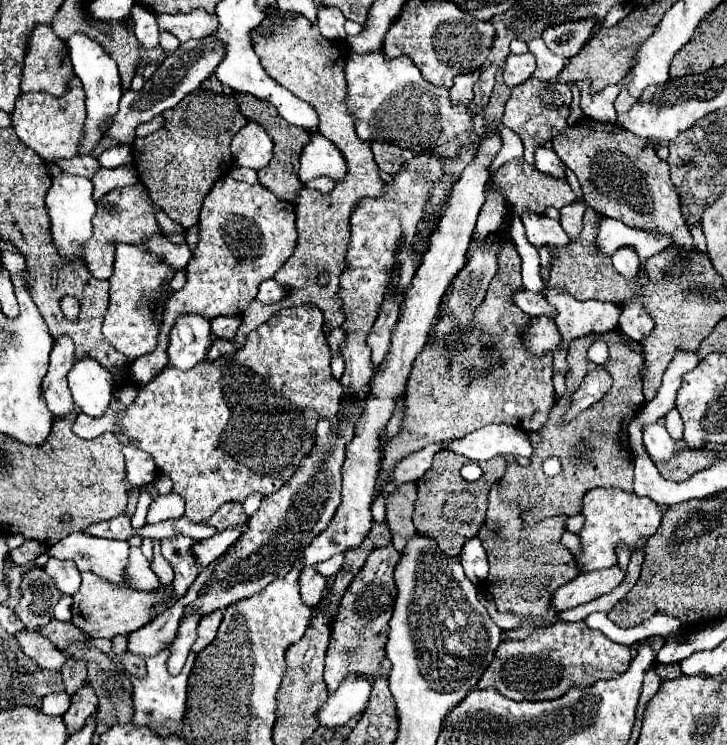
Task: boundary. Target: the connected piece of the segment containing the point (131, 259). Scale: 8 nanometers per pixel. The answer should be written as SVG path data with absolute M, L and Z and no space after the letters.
M117 245L115 271L109 277L109 307L103 321L103 335L121 355L129 357L131 363L137 357L149 355L157 347L157 337L161 331L161 313L165 311L165 299L173 295L173 289L169 287L171 279L173 273L169 273L169 265L165 265L165 261L161 261L159 257L153 257L153 253L145 253L145 249L135 245Z

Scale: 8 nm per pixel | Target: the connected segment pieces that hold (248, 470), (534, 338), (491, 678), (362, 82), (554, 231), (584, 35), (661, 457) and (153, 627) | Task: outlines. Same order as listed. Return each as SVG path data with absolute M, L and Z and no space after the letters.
M297 305L297 307L291 307L291 309L281 309L269 321L265 321L263 325L253 329L253 333L249 333L249 337L245 339L245 345L239 347L229 357L219 357L217 361L209 361L209 359L199 361L189 371L181 371L177 367L167 365L153 381L149 381L145 387L139 389L135 403L117 419L117 423L127 437L139 441L139 449L147 451L153 457L157 471L171 477L173 491L177 491L187 501L185 517L189 517L193 523L201 523L207 517L211 517L227 501L245 501L245 497L255 493L255 491L259 491L261 495L275 493L295 473L295 469L299 467L299 459L309 455L309 451L315 443L317 417L323 415L323 417L331 419L339 411L339 401L341 401L343 389L341 389L341 383L333 377L329 361L331 361L331 349L329 349L325 335L323 335L323 313L321 313L321 309L315 309L315 305Z
M533 317L529 333L525 335L525 347L535 353L543 355L547 351L555 351L561 343L561 335L555 327L555 321L549 317Z
M583 621L555 623L537 629L529 639L501 643L477 687L487 689L493 685L501 695L513 701L559 699L571 687L589 687L601 679L619 677L625 673L631 659L631 647L607 639L601 631L589 629Z
M383 53L349 54L345 65L347 109L355 119L357 137L365 141L395 143L413 153L431 151L463 131L473 129L473 117L467 107L453 109L449 93L423 81L419 69L409 57L385 59Z
M524 212L521 216L521 221L524 225L526 236L532 245L537 248L547 245L553 249L553 253L551 253L551 265L553 265L557 253L561 249L565 249L565 245L569 243L569 237L561 229L559 221L550 219L544 214L530 212Z
M593 19L563 23L547 29L543 33L543 41L553 53L569 59L569 57L575 57L581 51L581 47L591 39L593 25L595 25Z
M659 423L647 425L643 431L643 443L647 453L655 463L667 463L677 451L685 451L687 445L683 441L675 441L669 437L667 429Z
M203 573L193 581L189 591L175 605L171 605L165 613L149 621L149 625L143 625L141 629L129 633L127 651L141 657L153 657L161 649L165 649L165 645L171 645L175 639L175 631L179 627L179 621L183 617L183 607L191 605L197 599L197 593L201 587L203 587Z

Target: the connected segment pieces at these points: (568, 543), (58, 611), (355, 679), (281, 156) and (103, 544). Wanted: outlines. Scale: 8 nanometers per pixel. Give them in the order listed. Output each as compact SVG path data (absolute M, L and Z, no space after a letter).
M565 531L565 533L563 533L563 537L561 537L561 541L563 541L563 543L565 543L565 547L571 551L571 555L573 555L573 557L579 557L579 555L581 555L581 541L579 541L579 537L577 537L575 533Z
M63 595L61 601L55 605L55 619L71 621L71 605L73 605L73 597L71 595Z
M357 673L345 677L339 689L331 693L325 705L321 705L321 709L317 711L319 727L325 729L341 727L343 723L359 715L369 703L371 687L373 687L373 677L365 677Z
M233 93L233 97L235 97L241 113L243 113L249 121L255 121L255 123L259 123L261 127L265 127L265 131L271 135L271 139L273 139L273 143L275 143L275 147L273 147L273 159L269 161L267 167L263 167L263 169L259 171L259 183L261 183L263 187L267 187L269 191L273 191L279 199L289 201L289 203L295 203L297 197L299 197L299 191L303 189L303 183L299 181L299 157L301 157L299 153L301 153L301 149L309 143L311 133L305 131L305 129L301 129L301 127L289 125L289 123L277 113L277 109L273 109L273 105L269 105L269 101L261 101L261 99L257 99L257 97L249 95L249 93L245 93L245 95L243 95L243 93Z
M69 533L69 537L51 545L47 553L57 559L71 559L79 571L93 571L95 575L125 587L123 569L129 555L127 541L101 539L87 533Z

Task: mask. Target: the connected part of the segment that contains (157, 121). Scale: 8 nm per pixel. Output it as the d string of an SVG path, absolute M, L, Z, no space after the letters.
M155 117L153 121L143 123L143 125L139 125L139 127L137 127L137 137L151 135L151 133L155 133L155 131L157 131L161 125L163 125L163 117Z

